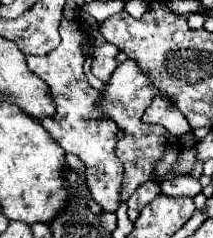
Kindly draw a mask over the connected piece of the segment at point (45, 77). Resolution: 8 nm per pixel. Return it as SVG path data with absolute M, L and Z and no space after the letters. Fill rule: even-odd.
M62 19L60 23L60 37L62 43L50 51L44 57L26 57L28 69L38 75L42 81L48 83L56 115L42 121L44 129L62 145L64 151L78 155L86 165L86 177L88 177L88 189L92 199L104 209L104 211L116 211L118 209L118 191L122 185L124 167L116 157L116 133L118 127L112 119L104 117L104 113L96 107L96 99L100 99L100 93L90 87L86 75L84 75L84 51L82 45L86 41L86 31L82 29L80 21L76 19Z

